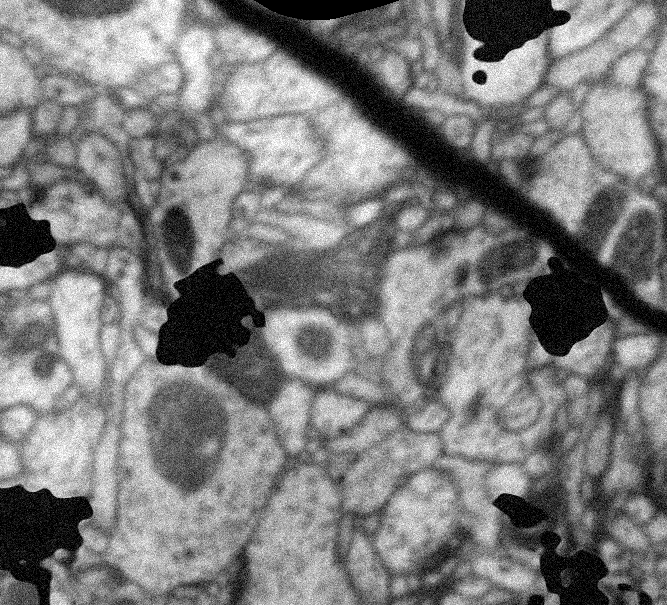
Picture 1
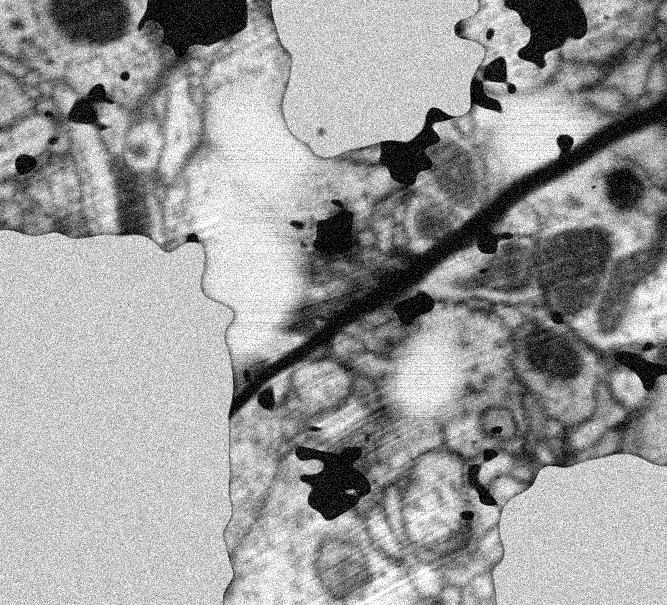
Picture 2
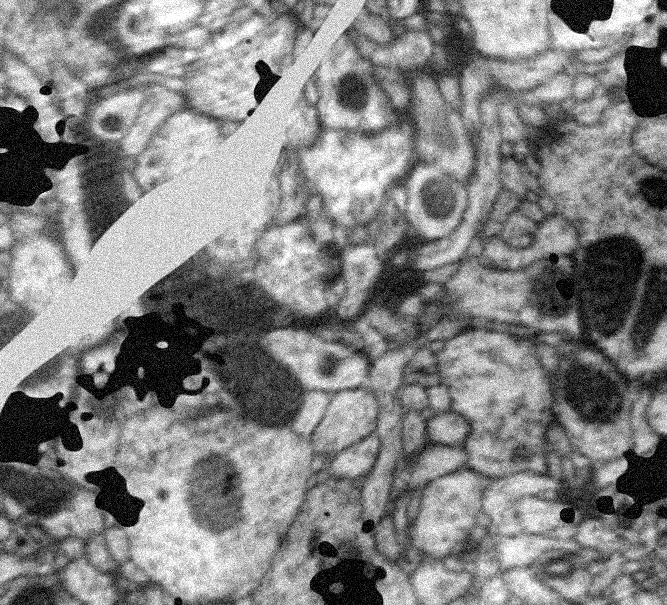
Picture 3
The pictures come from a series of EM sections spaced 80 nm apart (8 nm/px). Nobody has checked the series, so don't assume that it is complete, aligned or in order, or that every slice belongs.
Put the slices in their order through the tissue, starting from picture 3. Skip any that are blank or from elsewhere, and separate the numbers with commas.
3, 2, 1

